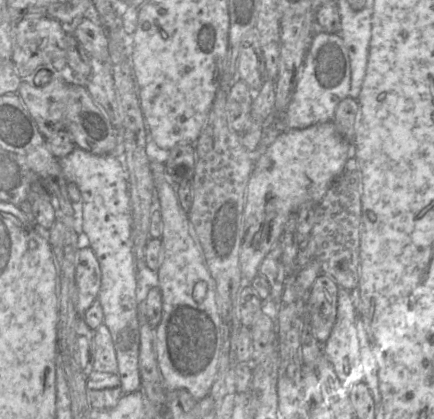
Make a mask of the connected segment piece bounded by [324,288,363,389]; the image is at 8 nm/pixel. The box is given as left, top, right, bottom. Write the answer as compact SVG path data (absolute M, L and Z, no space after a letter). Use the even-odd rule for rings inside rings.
M342 288L338 294L336 322L330 338L324 345L324 356L333 366L345 389L355 381L363 379L356 309L351 293Z

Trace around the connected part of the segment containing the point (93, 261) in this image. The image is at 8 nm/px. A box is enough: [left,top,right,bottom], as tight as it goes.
[75,247,101,316]

